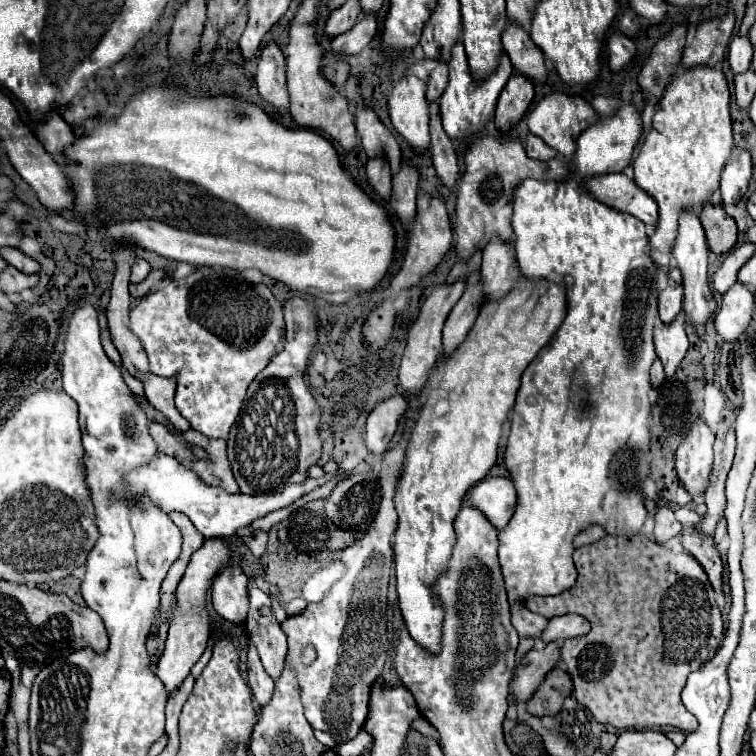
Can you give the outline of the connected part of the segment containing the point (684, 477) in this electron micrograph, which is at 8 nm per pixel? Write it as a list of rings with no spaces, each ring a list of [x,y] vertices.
[[[695,422],[689,436],[677,448],[677,476],[679,484],[695,498],[707,490],[713,464],[715,434],[709,426]]]

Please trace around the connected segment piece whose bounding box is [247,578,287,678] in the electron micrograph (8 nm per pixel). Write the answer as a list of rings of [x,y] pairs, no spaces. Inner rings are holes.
[[[249,578],[247,594],[249,594],[249,616],[247,616],[249,640],[255,644],[267,674],[271,678],[277,678],[287,654],[287,638],[279,628],[279,622],[275,620],[269,596],[255,586],[253,578]]]

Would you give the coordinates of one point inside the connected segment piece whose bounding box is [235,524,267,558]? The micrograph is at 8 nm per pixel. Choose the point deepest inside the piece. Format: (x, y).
(256, 540)

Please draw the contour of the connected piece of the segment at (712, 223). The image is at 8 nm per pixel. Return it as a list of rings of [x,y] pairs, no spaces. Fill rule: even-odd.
[[[707,204],[701,214],[699,214],[701,222],[703,222],[703,230],[705,230],[705,240],[707,246],[713,254],[725,254],[729,252],[735,242],[737,242],[737,226],[735,220],[727,216],[725,208]]]

